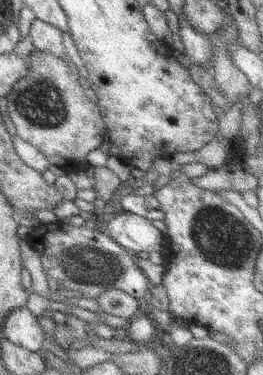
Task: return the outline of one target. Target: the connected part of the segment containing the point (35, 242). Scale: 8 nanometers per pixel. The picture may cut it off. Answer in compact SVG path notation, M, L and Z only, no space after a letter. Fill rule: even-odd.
M59 222L38 224L25 239L41 261L45 276L55 280L63 290L75 290L83 297L95 299L104 290L116 288L140 300L150 289L148 280L137 267L135 257L121 248L110 236L85 225L75 227Z

